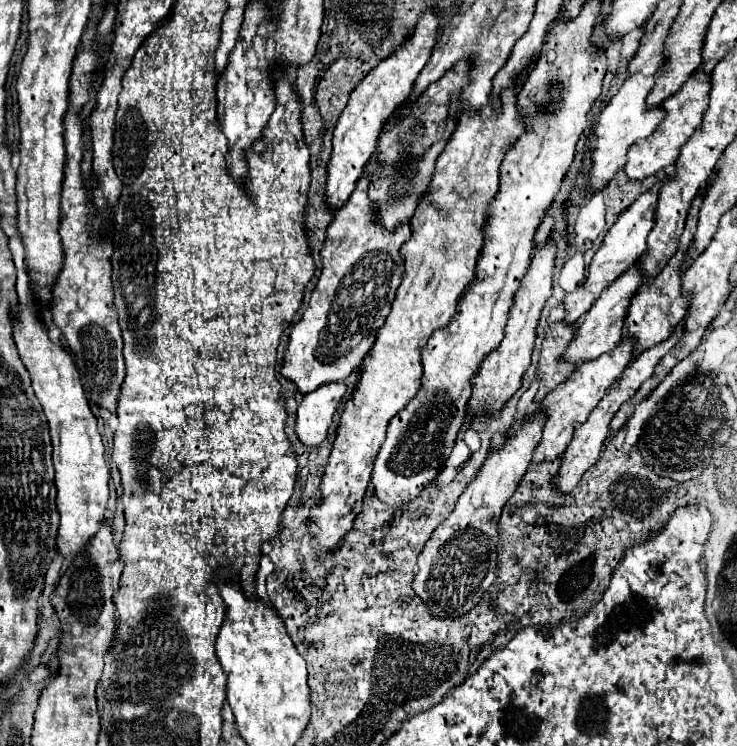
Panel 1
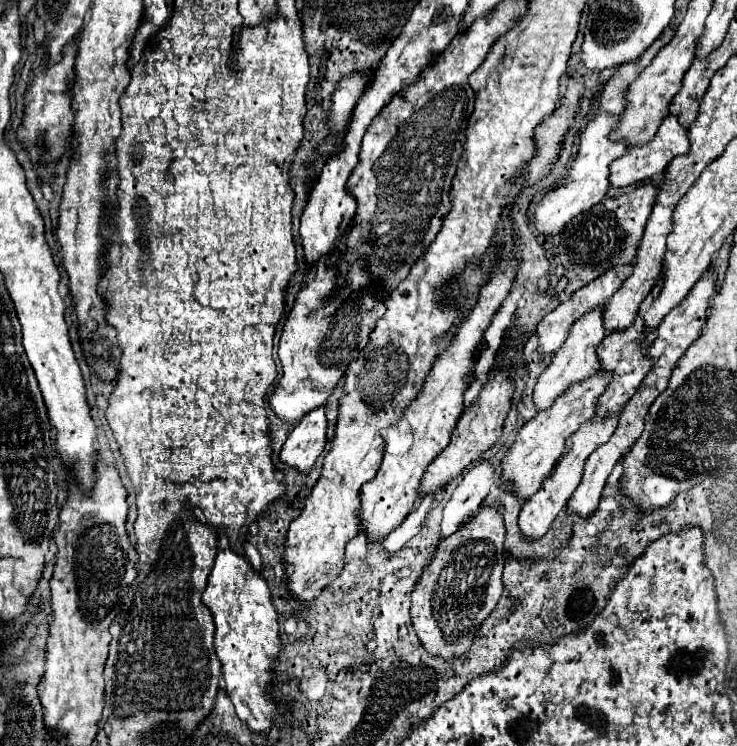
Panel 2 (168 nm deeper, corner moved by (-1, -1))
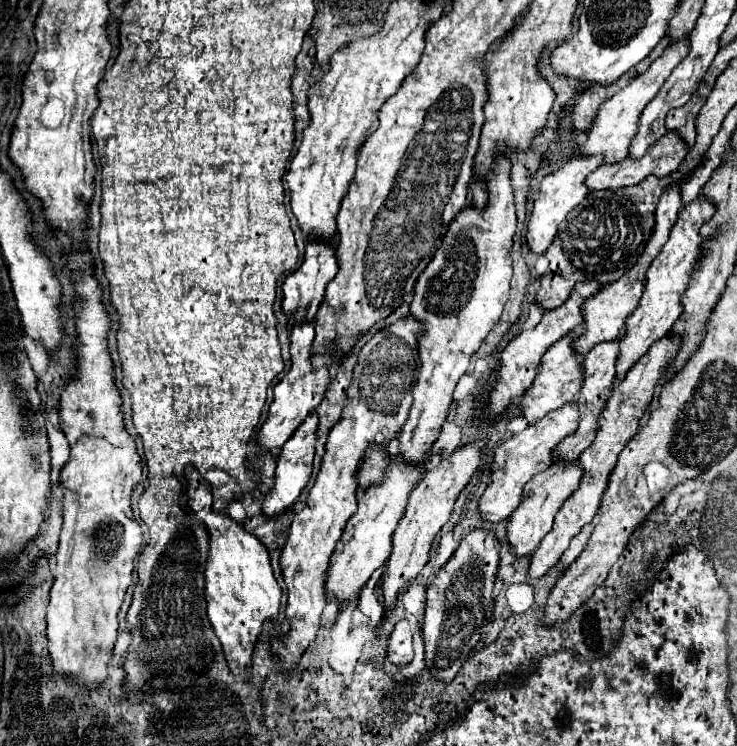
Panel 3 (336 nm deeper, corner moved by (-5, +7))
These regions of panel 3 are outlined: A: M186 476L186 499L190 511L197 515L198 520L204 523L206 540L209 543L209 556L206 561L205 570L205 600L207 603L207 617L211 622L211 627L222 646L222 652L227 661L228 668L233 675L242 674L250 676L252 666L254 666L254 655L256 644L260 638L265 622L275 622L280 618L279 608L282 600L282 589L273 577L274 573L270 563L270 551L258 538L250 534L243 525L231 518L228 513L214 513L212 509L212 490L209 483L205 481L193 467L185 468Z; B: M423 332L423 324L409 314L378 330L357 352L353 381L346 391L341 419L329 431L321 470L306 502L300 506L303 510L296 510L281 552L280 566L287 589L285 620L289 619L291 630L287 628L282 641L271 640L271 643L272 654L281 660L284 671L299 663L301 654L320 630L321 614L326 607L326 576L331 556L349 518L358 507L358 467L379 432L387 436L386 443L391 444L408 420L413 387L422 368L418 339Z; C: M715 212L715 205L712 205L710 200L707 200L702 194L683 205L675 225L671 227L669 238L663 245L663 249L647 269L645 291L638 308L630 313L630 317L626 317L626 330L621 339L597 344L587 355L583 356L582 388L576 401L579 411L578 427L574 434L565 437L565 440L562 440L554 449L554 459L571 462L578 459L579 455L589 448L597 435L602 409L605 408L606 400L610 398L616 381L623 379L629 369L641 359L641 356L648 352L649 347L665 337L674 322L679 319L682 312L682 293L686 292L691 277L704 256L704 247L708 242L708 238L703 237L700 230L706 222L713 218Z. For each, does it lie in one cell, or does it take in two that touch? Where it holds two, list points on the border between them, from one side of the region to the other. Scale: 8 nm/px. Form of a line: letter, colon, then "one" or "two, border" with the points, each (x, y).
A: one
B: one
C: two, border (619, 340), (617, 343), (618, 350), (615, 367), (615, 377), (617, 379)

